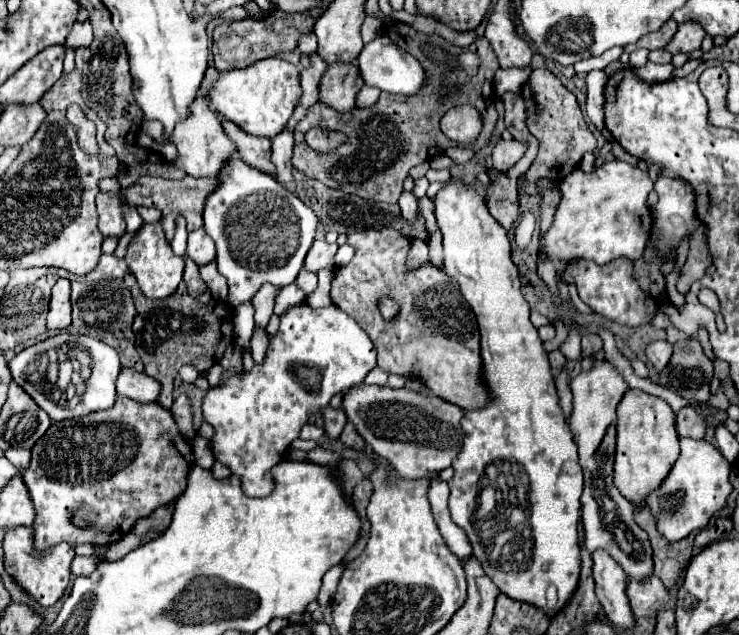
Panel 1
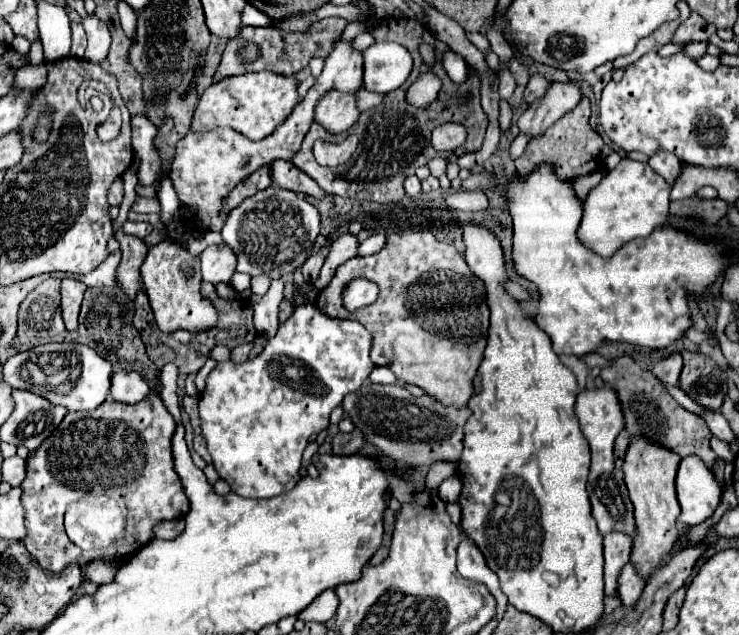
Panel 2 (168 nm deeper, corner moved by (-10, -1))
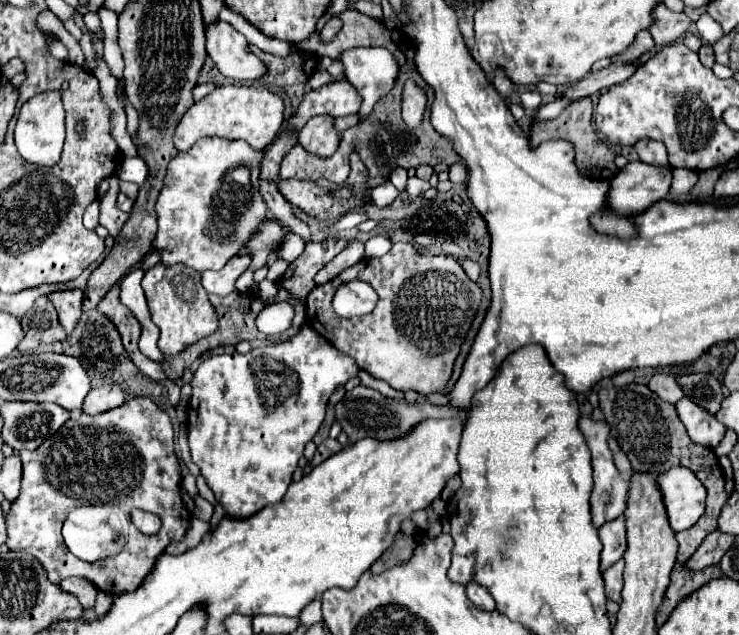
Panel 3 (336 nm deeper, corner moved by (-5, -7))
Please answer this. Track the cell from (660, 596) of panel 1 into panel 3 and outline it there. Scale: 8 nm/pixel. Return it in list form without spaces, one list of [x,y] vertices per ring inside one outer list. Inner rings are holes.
[[[623,559],[617,561],[603,573],[605,579],[605,595],[611,601],[621,603],[621,589],[623,589]]]

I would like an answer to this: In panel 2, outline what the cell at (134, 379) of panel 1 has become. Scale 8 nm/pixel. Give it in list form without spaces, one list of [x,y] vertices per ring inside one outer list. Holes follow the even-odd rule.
[[[116,371],[110,383],[110,397],[120,403],[138,403],[150,391],[148,383],[136,371]]]

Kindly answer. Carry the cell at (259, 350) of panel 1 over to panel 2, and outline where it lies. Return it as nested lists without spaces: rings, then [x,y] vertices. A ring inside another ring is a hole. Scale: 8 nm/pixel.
[[[276,279],[276,281],[272,281],[272,285],[264,297],[254,299],[254,325],[266,339],[272,339],[276,335],[278,305],[284,299],[282,293],[284,293],[284,281]]]

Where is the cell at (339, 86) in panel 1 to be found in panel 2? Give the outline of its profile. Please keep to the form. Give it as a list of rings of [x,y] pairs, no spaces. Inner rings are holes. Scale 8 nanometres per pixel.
[[[330,91],[330,95],[324,95],[318,101],[316,107],[316,121],[326,127],[328,133],[340,135],[346,133],[358,119],[360,111],[356,109],[356,97],[350,93]]]

